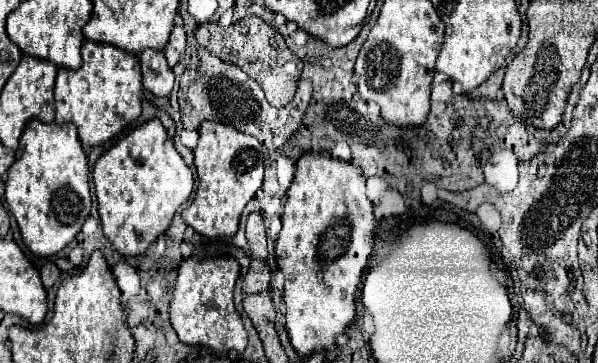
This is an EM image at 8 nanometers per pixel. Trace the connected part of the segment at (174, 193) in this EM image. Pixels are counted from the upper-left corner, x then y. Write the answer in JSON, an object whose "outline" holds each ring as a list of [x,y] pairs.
{"outline":[[[150,119],[118,139],[96,161],[92,175],[102,231],[112,247],[124,257],[142,255],[148,245],[170,227],[176,209],[194,189],[192,171],[178,155],[158,119]]]}

